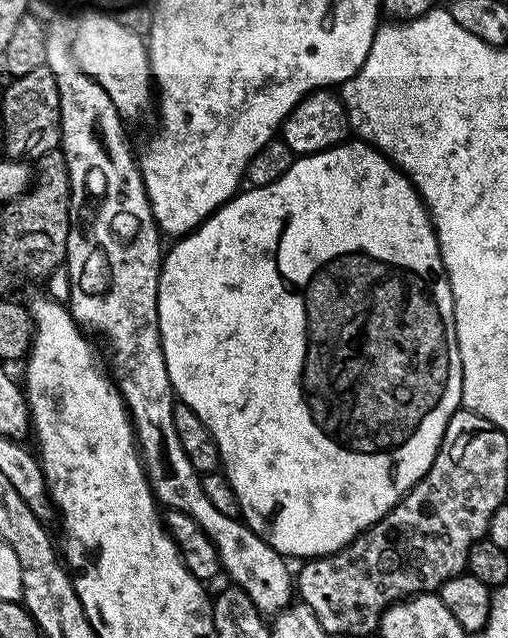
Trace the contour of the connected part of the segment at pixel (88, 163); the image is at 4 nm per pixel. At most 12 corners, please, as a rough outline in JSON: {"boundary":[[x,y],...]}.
{"boundary":[[72,26],[45,35],[71,184],[71,316],[107,344],[156,502],[265,615],[288,558],[206,497],[173,423],[165,245]]}

